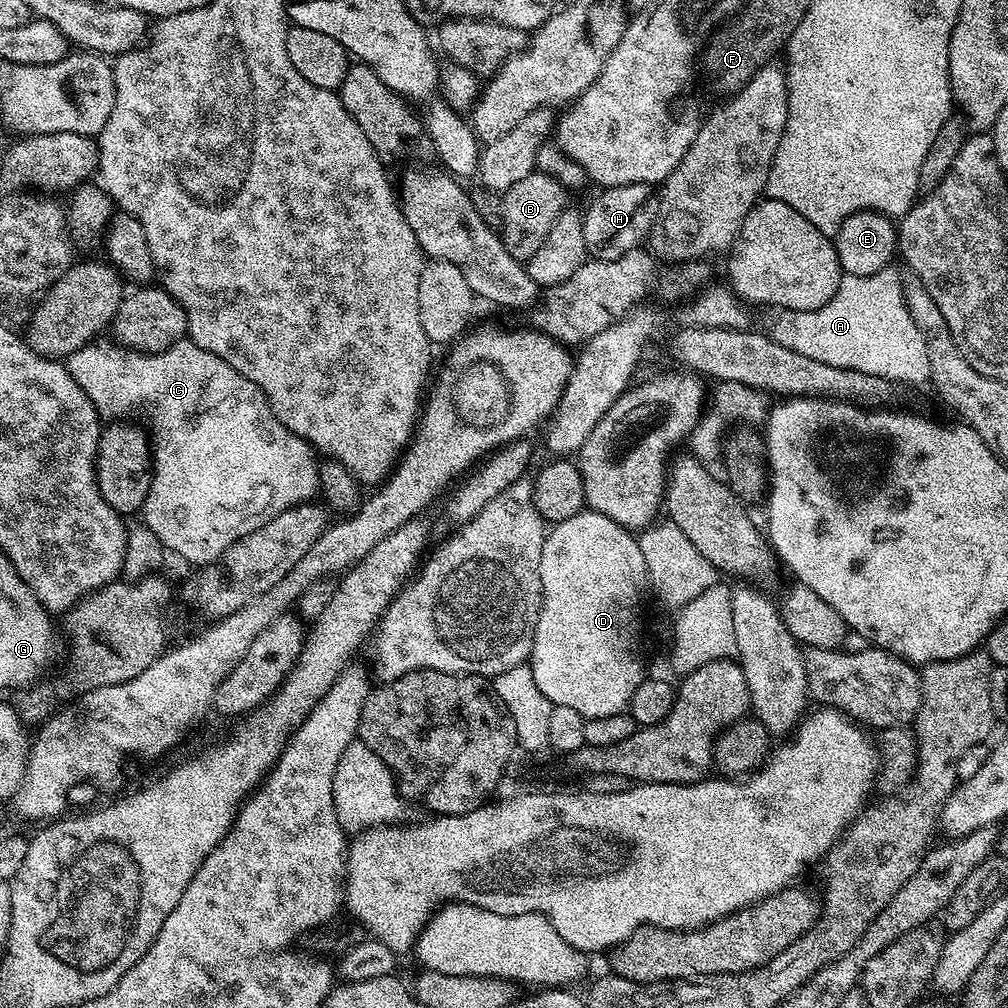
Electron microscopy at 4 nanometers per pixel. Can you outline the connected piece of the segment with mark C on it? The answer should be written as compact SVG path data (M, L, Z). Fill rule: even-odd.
M192 339L179 340L174 342L174 346L153 353L136 352L133 348L121 348L115 342L100 343L87 344L70 357L72 377L74 382L78 382L78 386L82 386L82 390L86 390L90 402L94 402L96 413L100 416L101 421L116 422L121 418L140 418L136 416L142 415L143 412L149 412L152 415L152 428L150 427L152 481L150 490L144 499L142 524L149 527L158 536L158 541L171 555L173 552L174 555L196 564L192 566L213 564L235 540L239 540L247 532L252 532L252 524L256 524L256 512L264 512L264 516L268 516L268 512L272 512L272 508L276 508L276 504L272 504L272 500L276 500L276 472L312 472L312 465L318 462L317 453L312 445L307 444L302 438L298 438L286 426L282 426L282 422L278 422L262 389L254 386L254 382L250 382L250 378L242 378L242 374L238 374L238 370L234 370L234 366L230 366L225 360L218 358L218 354L210 354L210 350L202 350L202 346L198 346Z

